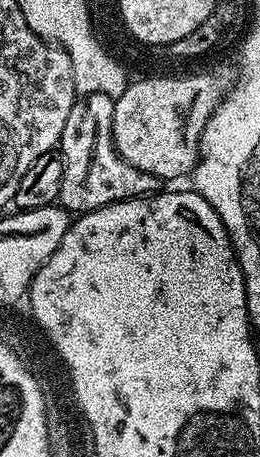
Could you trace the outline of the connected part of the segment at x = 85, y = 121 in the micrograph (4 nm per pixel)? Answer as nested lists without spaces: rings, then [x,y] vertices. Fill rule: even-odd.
[[[103,92],[91,96],[79,95],[72,110],[68,110],[68,122],[64,122],[60,141],[64,178],[60,178],[60,194],[57,198],[57,203],[65,208],[67,213],[91,212],[109,204],[152,196],[163,191],[164,182],[159,176],[136,170],[136,166],[132,166],[118,153],[109,131],[102,130],[94,140],[94,124],[108,126],[112,122],[114,102],[115,97]]]

